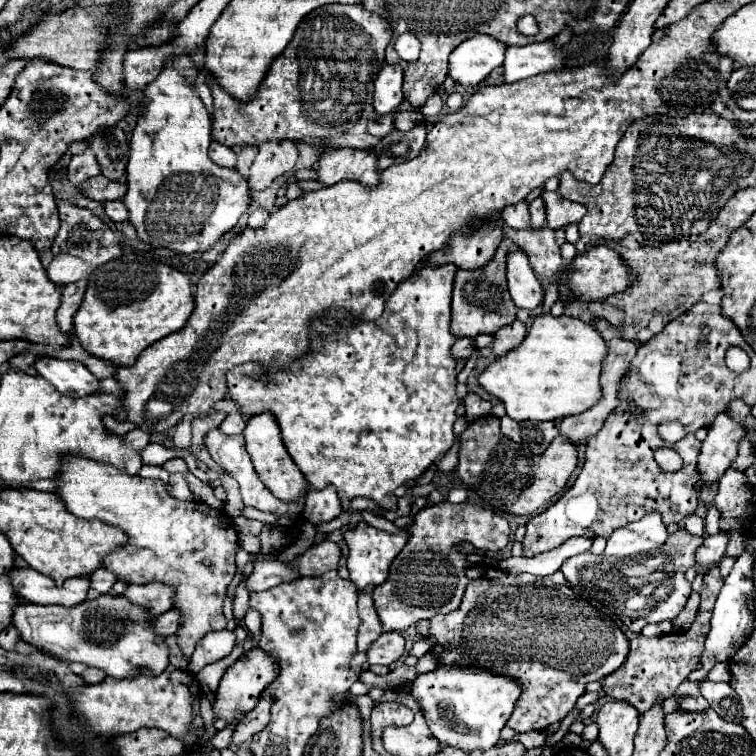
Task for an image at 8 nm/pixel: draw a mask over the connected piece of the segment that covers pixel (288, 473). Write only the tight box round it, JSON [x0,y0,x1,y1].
[243,413,307,501]

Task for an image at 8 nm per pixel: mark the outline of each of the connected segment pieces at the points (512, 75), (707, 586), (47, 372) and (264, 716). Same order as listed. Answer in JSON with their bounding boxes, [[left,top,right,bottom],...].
[[503,41,563,83],[603,567,723,713],[35,357,99,397],[231,695,271,745]]

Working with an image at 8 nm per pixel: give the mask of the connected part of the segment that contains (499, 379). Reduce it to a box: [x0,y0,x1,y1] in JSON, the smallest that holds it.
[479,317,607,421]

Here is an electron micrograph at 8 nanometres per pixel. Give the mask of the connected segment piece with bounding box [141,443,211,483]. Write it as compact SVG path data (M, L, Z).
M149 443L149 445L143 449L143 453L141 453L143 463L147 463L147 465L163 465L163 463L169 461L169 459L181 458L186 462L189 471L195 477L204 483L211 482L209 474L197 468L196 460L192 456L192 454L184 450L175 451L175 449L167 449L167 447L163 447L161 443Z

